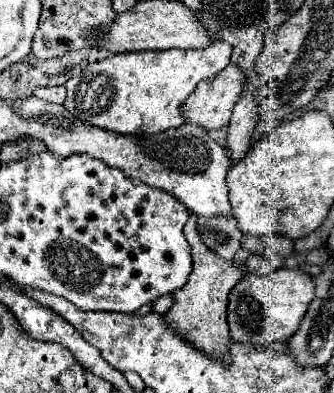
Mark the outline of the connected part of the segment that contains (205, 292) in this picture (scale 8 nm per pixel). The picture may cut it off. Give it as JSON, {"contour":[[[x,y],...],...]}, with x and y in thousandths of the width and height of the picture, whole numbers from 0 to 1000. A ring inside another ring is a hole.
{"contour":[[[569,550],[569,560],[557,565],[551,595],[575,631],[575,692],[569,692],[563,718],[515,748],[521,774],[497,794],[491,814],[599,896],[647,911],[671,931],[689,931],[689,906],[683,906],[689,855],[683,855],[683,819],[677,819],[677,779],[683,779],[683,743],[731,702],[731,677],[719,687],[719,677],[701,677],[695,667],[665,662],[653,646],[617,631],[599,611],[599,595],[587,590],[581,550]]]}

